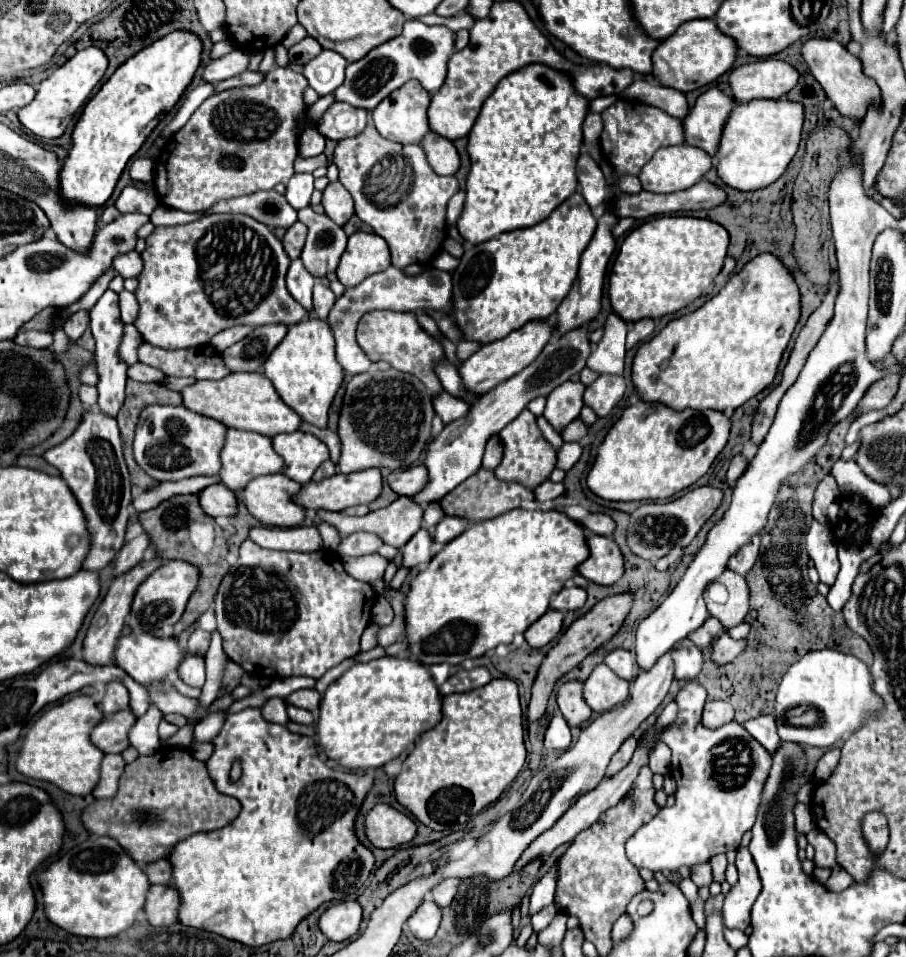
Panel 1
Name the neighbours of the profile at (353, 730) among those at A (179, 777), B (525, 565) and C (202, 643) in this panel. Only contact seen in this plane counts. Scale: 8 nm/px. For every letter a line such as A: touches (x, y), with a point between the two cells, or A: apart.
A: apart
B: touches (418, 662)
C: apart

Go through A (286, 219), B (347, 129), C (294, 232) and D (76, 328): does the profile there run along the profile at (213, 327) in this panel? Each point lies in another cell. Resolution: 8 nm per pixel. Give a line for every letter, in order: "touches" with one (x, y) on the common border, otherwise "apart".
A: touches (242, 213)
B: apart
C: touches (285, 251)
D: apart

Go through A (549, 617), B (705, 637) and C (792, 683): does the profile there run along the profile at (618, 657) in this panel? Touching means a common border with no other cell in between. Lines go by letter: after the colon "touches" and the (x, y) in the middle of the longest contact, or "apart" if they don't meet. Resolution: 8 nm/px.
A: apart
B: apart
C: apart

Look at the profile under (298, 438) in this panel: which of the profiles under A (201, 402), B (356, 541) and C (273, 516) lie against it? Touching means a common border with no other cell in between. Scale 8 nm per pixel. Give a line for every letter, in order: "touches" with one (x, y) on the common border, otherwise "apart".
A: touches (285, 432)
B: apart
C: touches (290, 478)

